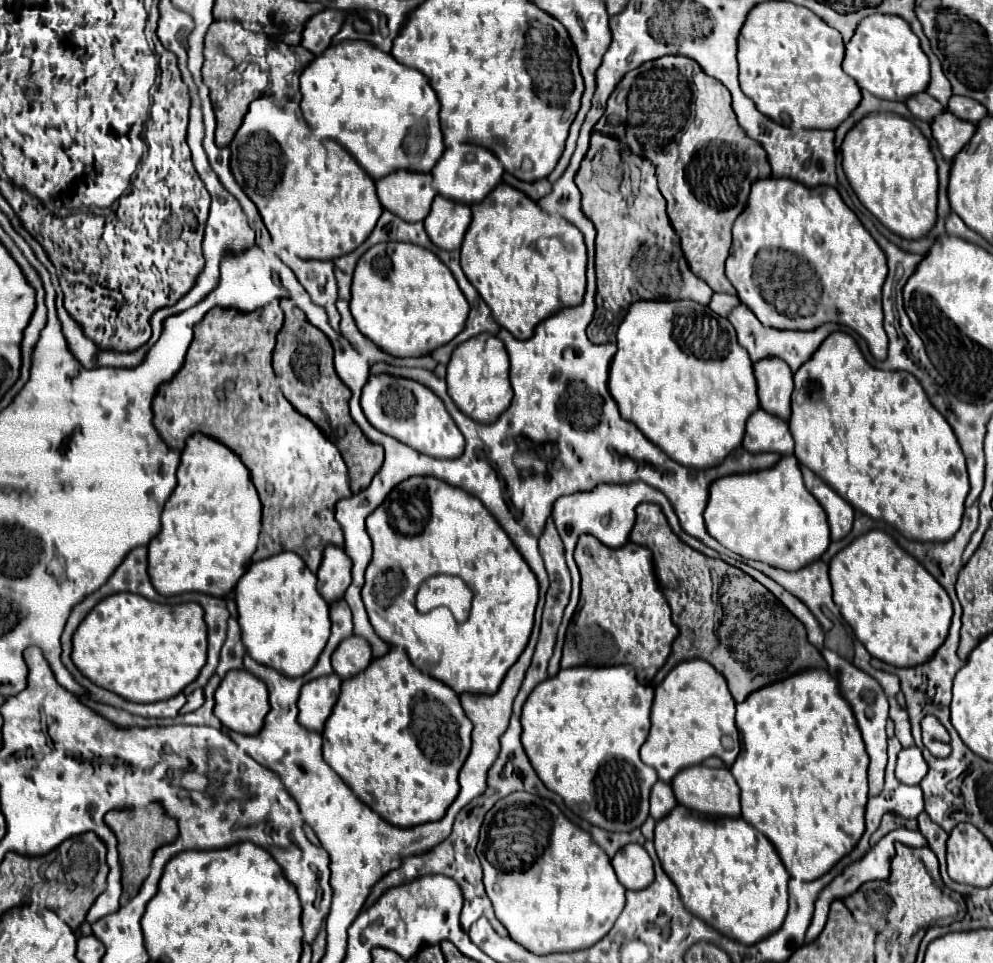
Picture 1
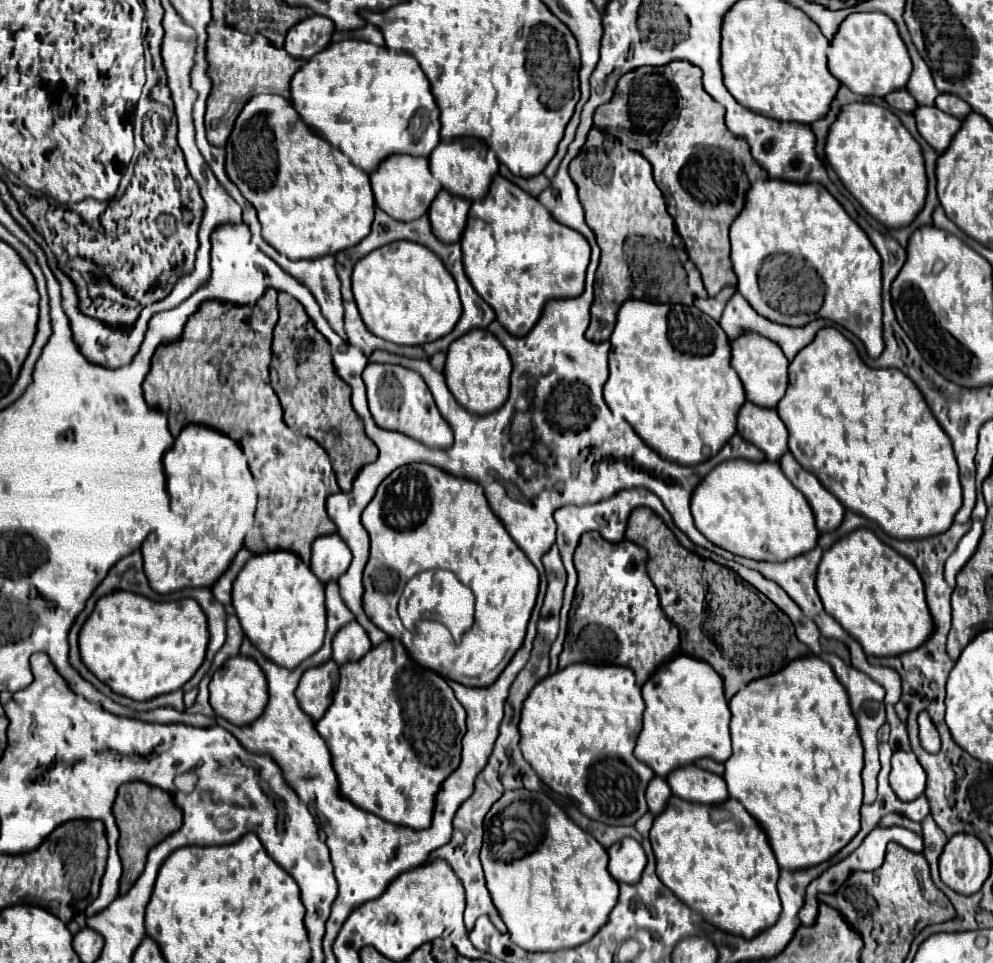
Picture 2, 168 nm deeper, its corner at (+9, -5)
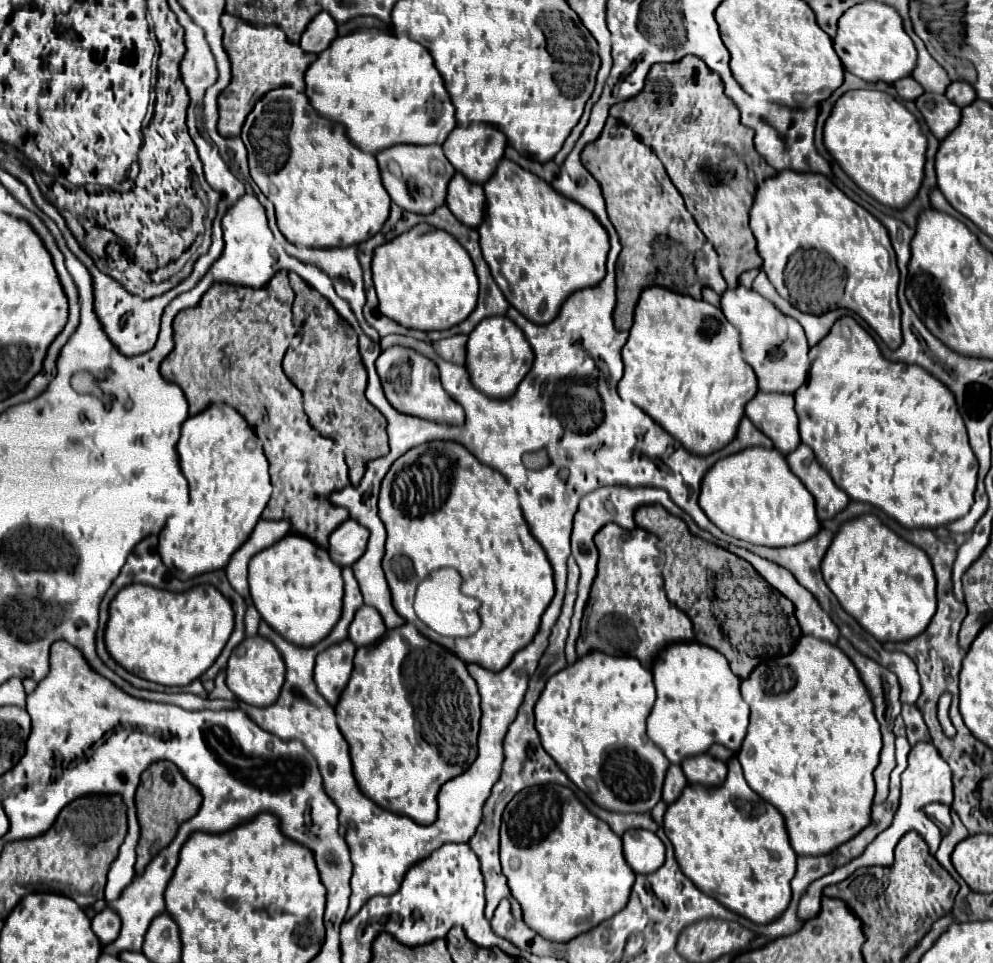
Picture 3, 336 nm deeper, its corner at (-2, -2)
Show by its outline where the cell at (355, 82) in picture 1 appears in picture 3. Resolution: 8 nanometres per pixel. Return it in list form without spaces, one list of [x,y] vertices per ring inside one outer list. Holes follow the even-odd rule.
[[[363,29],[345,37],[337,37],[305,73],[307,97],[311,105],[327,119],[345,127],[347,137],[361,151],[377,155],[383,149],[401,143],[441,145],[455,129],[455,107],[443,85],[439,71],[433,65],[429,51],[407,35],[389,35],[377,29]]]

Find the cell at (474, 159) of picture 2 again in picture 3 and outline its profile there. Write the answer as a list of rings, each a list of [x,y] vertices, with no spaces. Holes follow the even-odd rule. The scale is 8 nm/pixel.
[[[483,123],[471,125],[471,127],[455,127],[455,131],[443,143],[443,151],[445,151],[445,157],[449,159],[449,163],[455,167],[455,171],[459,171],[471,183],[485,185],[493,177],[499,161],[503,159],[505,135],[501,135],[501,131],[497,131],[497,127],[483,125]]]

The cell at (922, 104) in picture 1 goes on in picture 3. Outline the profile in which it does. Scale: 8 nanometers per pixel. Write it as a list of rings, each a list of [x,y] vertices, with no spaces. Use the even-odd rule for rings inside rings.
[[[913,77],[901,79],[901,83],[895,83],[895,89],[897,89],[899,97],[905,101],[915,101],[919,95],[923,95],[923,87]]]

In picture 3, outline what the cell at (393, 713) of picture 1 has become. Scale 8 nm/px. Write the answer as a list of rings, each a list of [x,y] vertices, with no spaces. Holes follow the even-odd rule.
[[[405,623],[387,631],[373,647],[359,647],[351,679],[335,705],[337,725],[349,743],[353,773],[359,789],[379,807],[411,817],[419,825],[437,819],[437,793],[443,783],[465,773],[477,757],[479,693],[461,659],[425,639],[413,625]]]

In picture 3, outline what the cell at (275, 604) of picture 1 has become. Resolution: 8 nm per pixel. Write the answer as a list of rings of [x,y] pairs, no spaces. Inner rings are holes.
[[[285,535],[273,547],[263,549],[251,559],[249,593],[259,615],[267,621],[267,625],[273,631],[277,631],[283,639],[287,639],[293,645],[313,647],[321,639],[325,639],[325,635],[329,635],[329,631],[335,627],[335,623],[341,617],[341,599],[343,599],[341,567],[337,567],[329,559],[329,553],[325,549],[317,547],[315,543],[309,543],[309,539],[301,539],[299,535]]]

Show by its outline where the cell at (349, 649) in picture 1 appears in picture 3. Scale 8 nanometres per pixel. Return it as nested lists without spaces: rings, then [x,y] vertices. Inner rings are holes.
[[[361,605],[349,627],[349,641],[353,641],[355,647],[365,647],[377,643],[381,635],[385,635],[385,625],[381,615],[377,615],[373,607]]]

